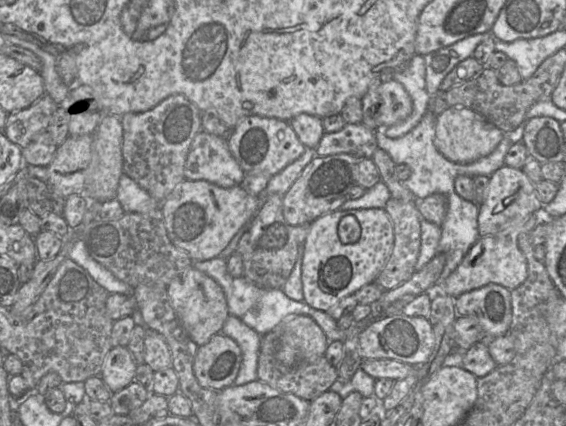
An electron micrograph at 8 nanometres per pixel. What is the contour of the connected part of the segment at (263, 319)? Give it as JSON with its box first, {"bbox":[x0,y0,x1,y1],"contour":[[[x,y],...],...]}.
{"bbox":[192,256,375,342],"contour":[[[219,256],[203,261],[193,261],[192,266],[212,277],[222,287],[228,306],[229,314],[239,317],[245,324],[250,326],[260,335],[271,331],[276,327],[286,316],[290,314],[302,314],[310,316],[324,331],[329,342],[342,341],[352,335],[361,333],[369,324],[375,321],[371,318],[371,314],[361,321],[354,321],[347,329],[341,329],[337,325],[330,313],[315,309],[308,305],[304,300],[296,301],[289,298],[282,289],[265,289],[256,286],[254,283],[244,278],[233,277],[227,270],[227,259]]]}

